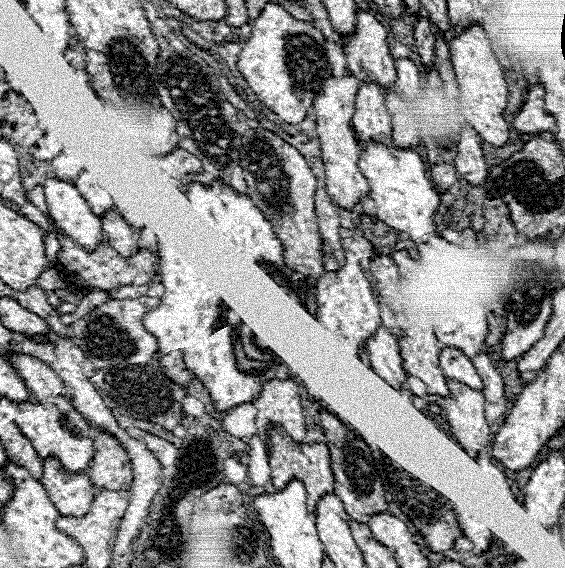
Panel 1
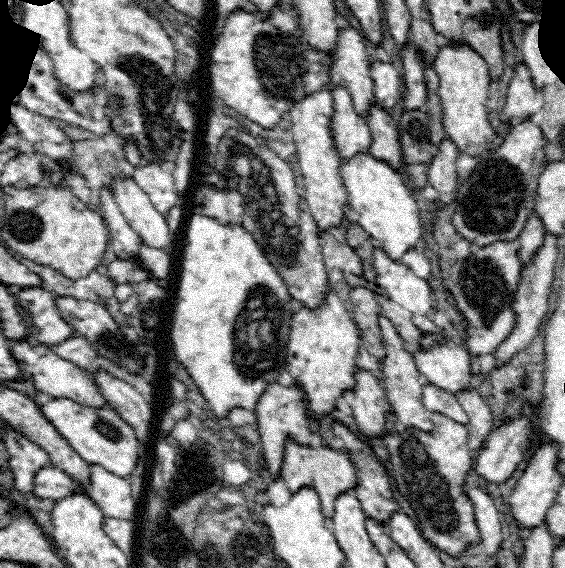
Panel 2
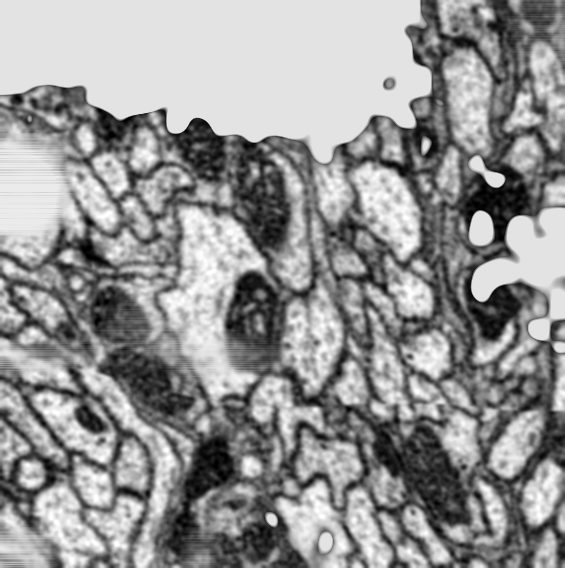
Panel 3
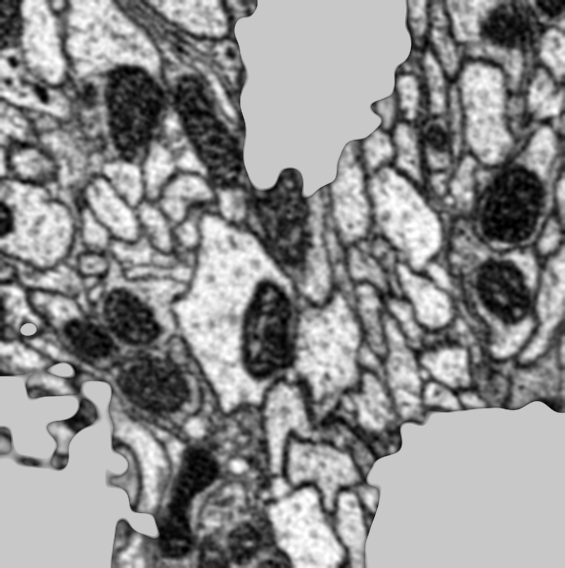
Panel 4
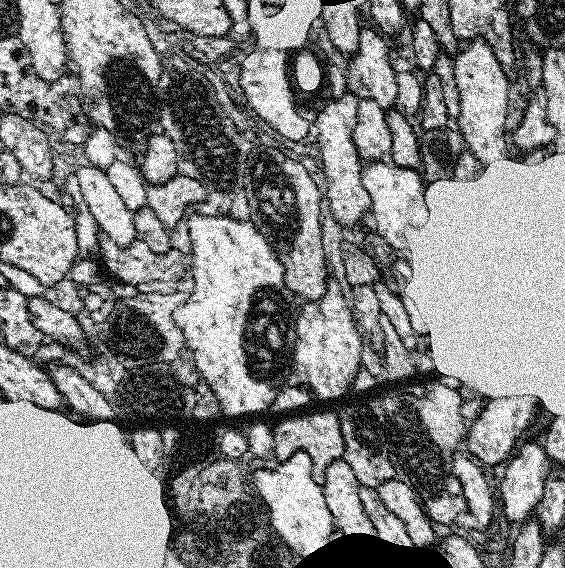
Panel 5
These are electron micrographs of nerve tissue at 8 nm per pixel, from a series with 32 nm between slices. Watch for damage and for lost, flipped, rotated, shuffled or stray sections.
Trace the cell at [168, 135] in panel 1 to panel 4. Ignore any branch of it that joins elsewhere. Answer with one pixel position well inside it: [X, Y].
[160, 166]

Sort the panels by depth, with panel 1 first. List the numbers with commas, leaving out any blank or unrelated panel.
1, 5, 3, 2, 4

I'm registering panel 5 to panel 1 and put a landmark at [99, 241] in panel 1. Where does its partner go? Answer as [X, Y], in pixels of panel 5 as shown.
[131, 233]

